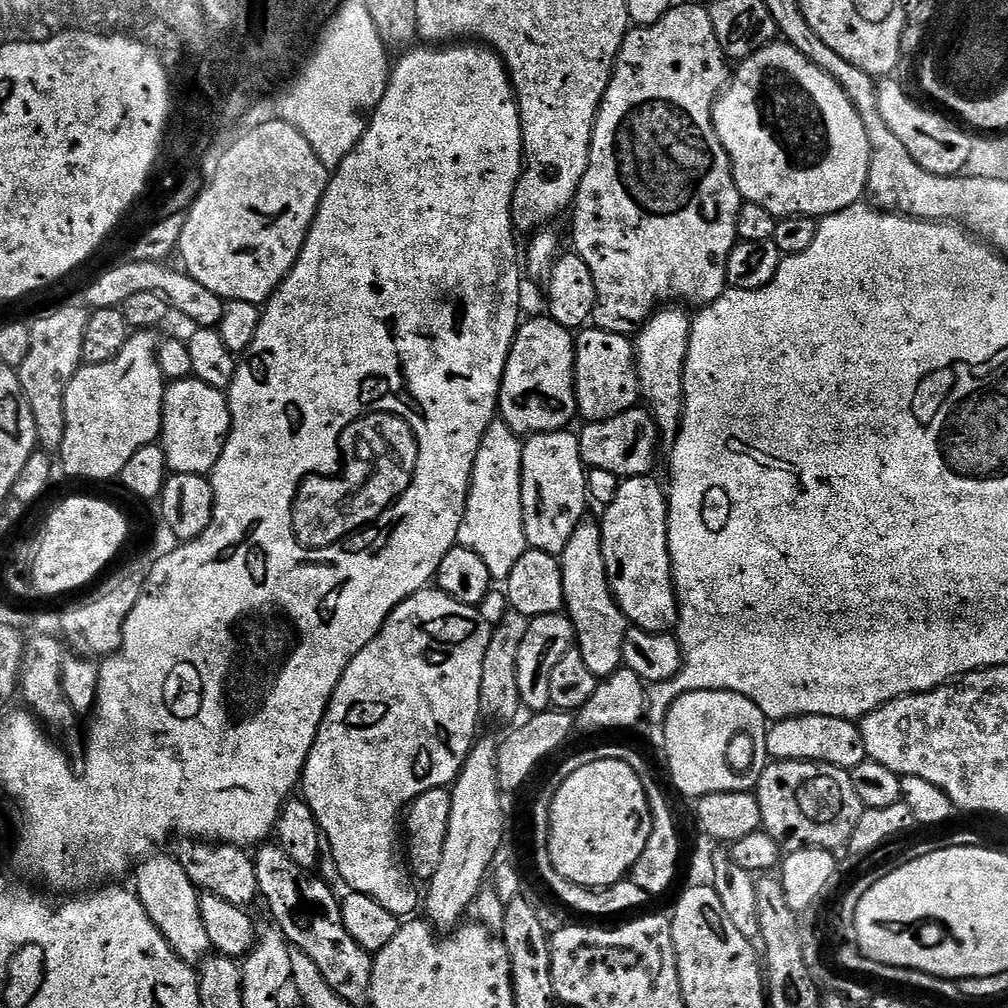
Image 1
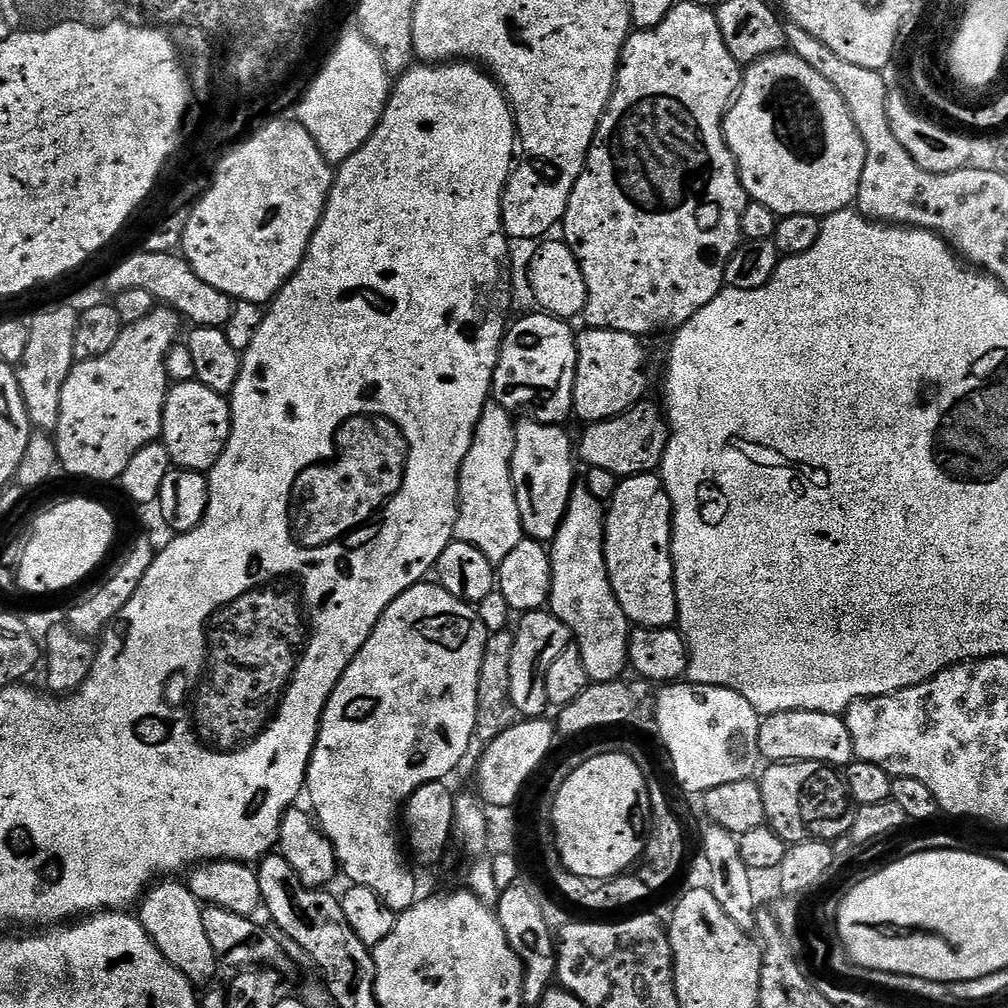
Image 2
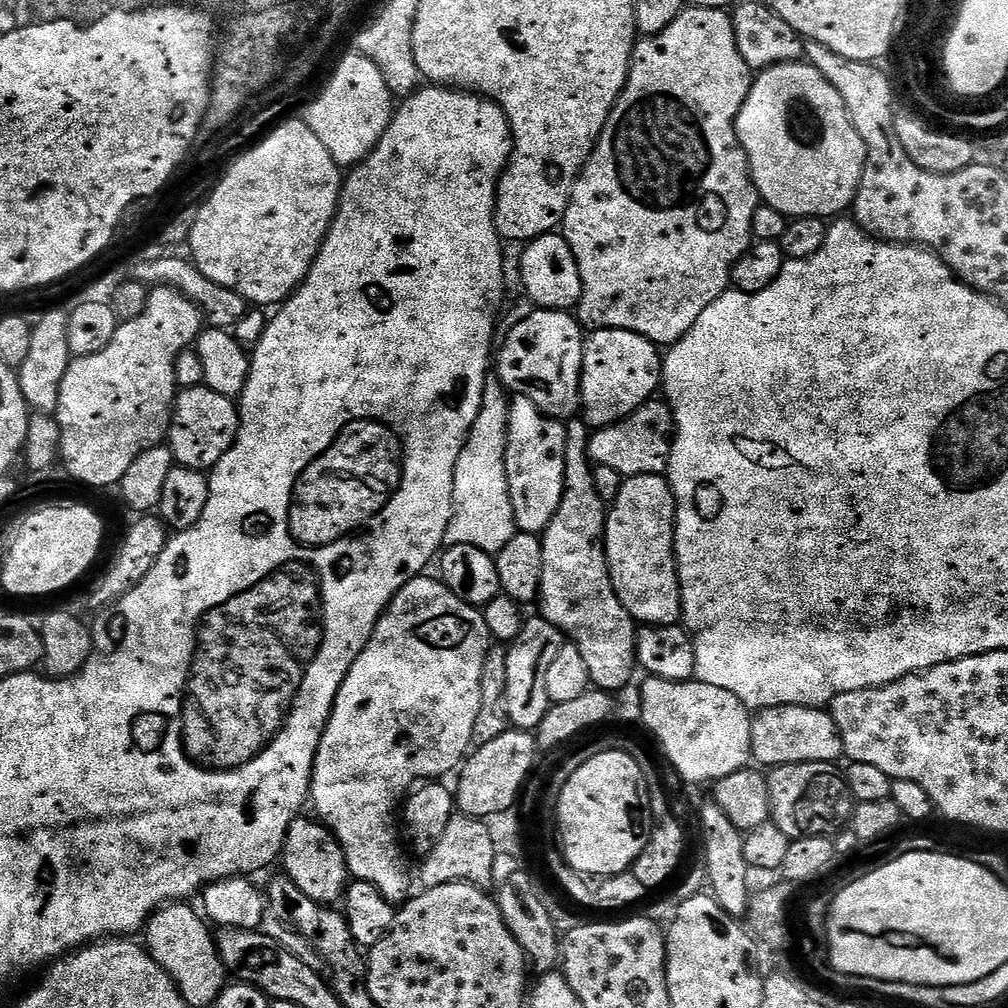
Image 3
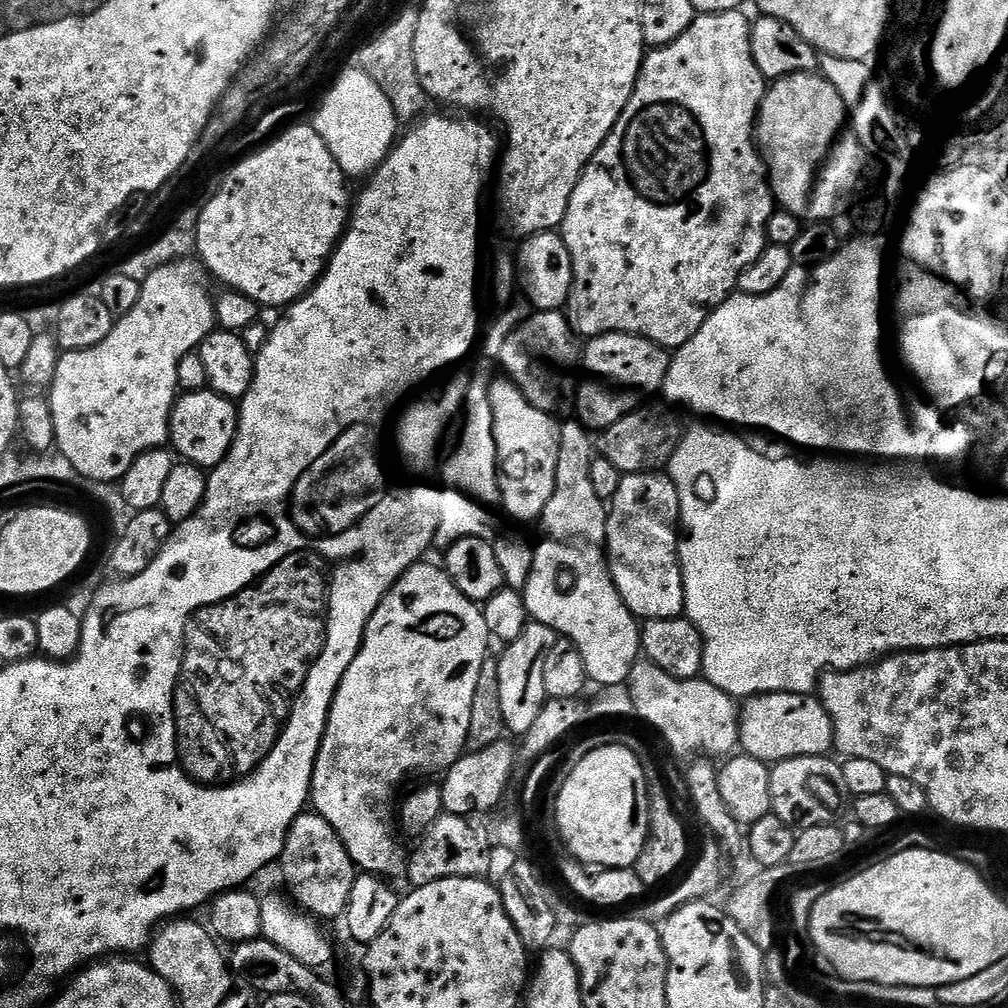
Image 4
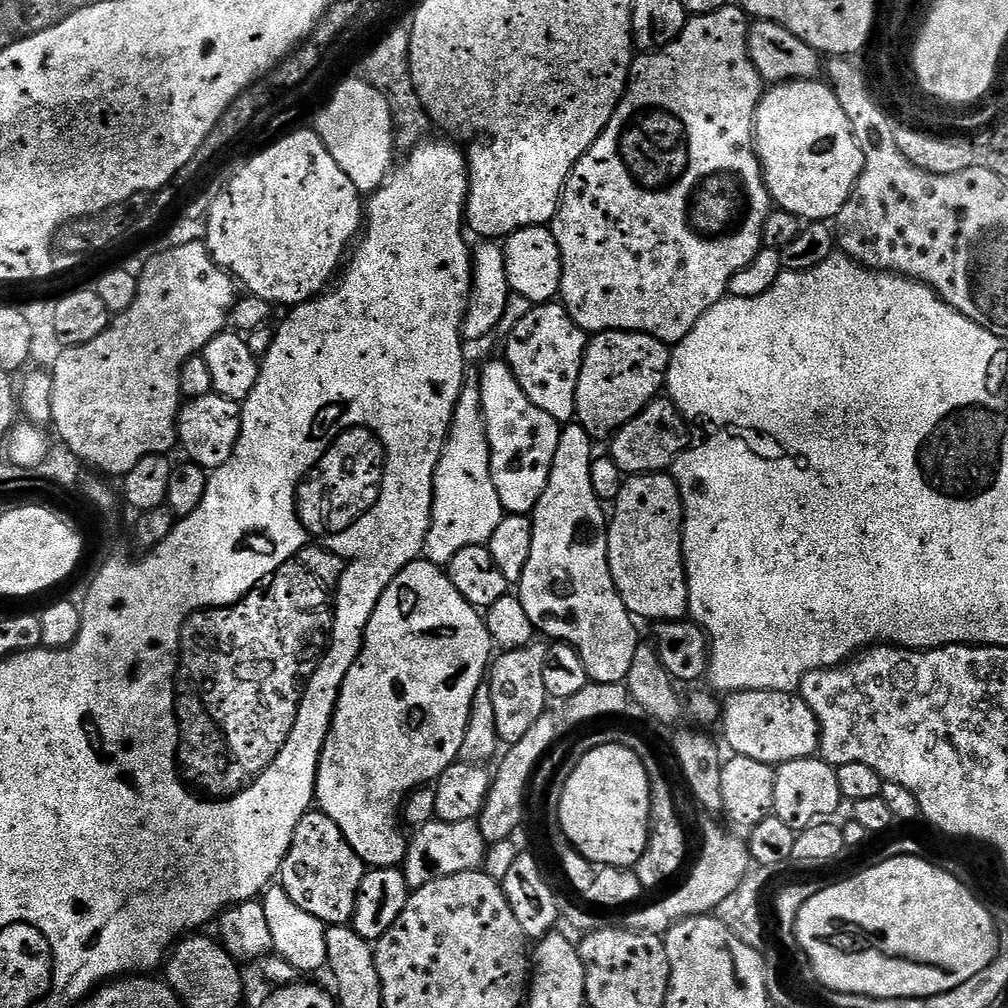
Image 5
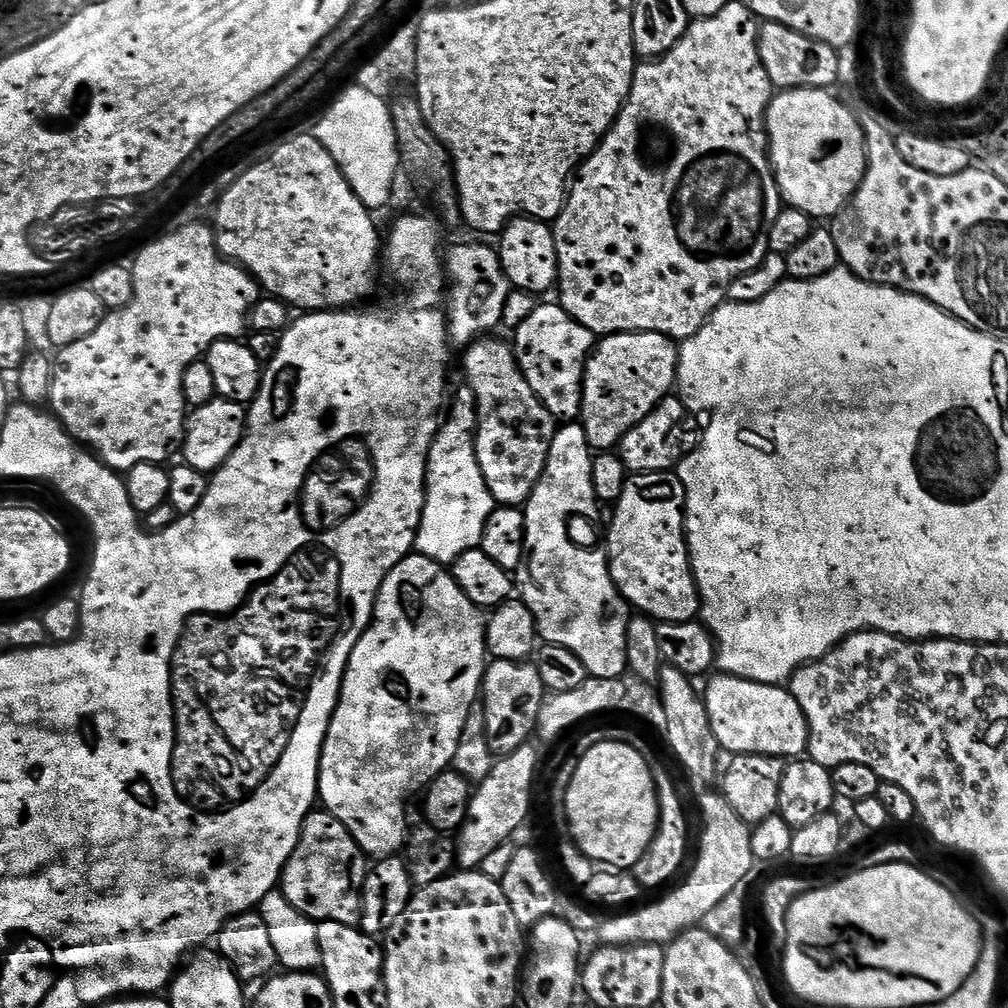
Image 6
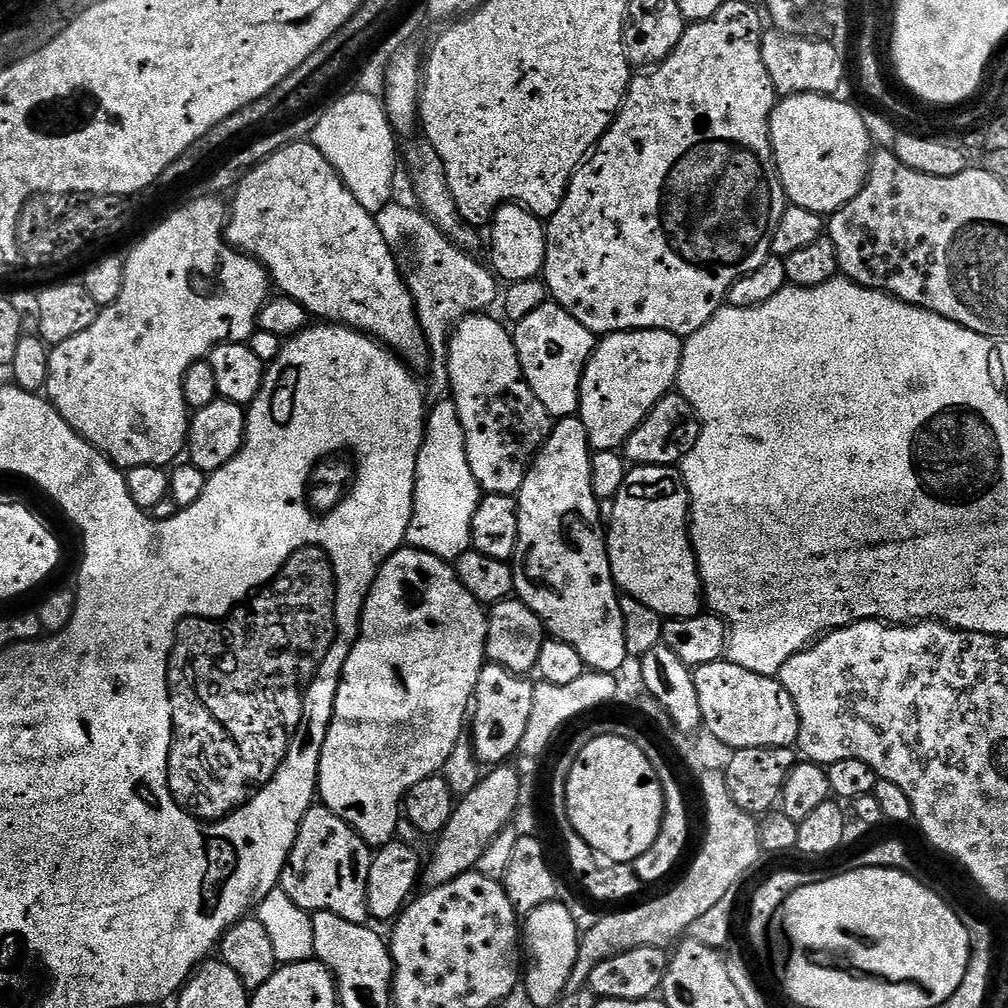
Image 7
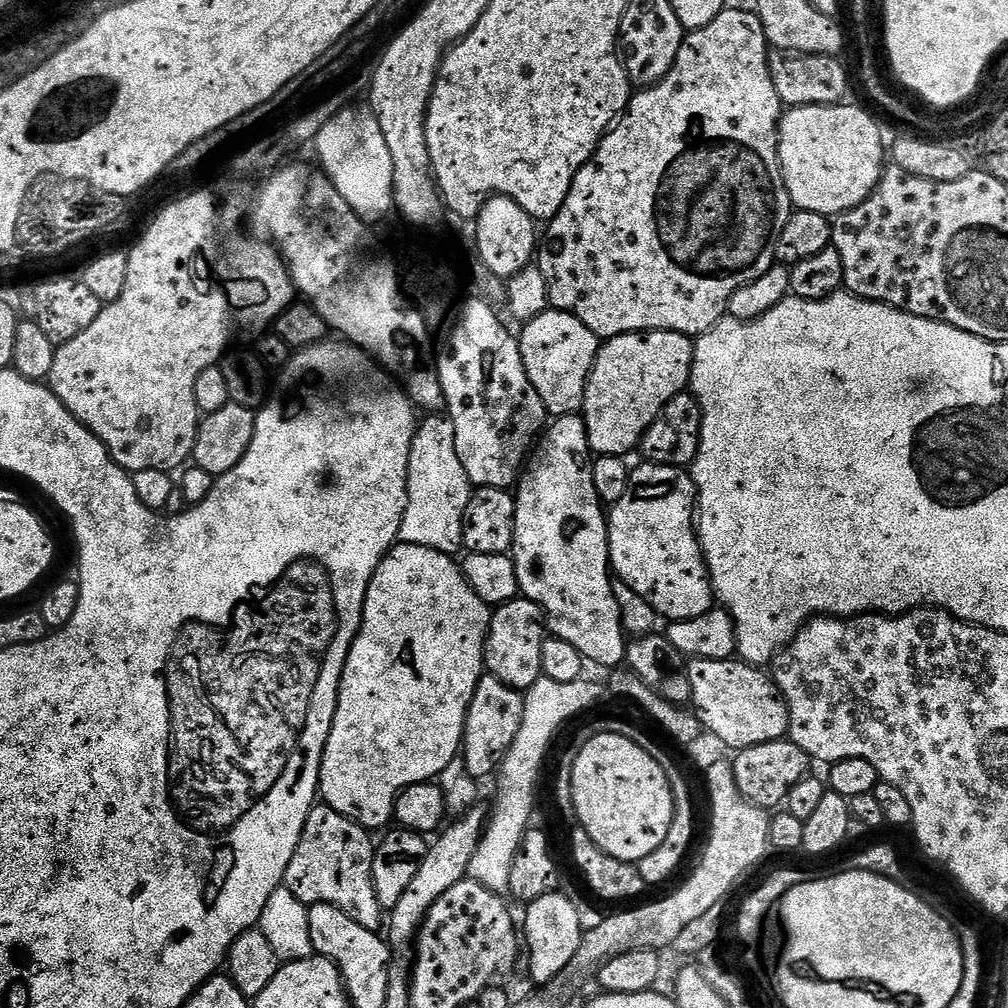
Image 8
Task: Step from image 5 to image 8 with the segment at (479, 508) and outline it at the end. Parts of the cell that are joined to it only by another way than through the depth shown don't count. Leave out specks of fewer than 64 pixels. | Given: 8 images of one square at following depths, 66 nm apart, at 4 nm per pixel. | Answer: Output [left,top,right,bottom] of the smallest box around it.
[399,414,473,554]

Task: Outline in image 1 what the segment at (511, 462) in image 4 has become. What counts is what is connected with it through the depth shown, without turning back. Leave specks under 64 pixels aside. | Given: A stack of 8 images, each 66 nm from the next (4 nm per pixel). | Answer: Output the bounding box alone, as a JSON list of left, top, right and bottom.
[522,431,590,557]

